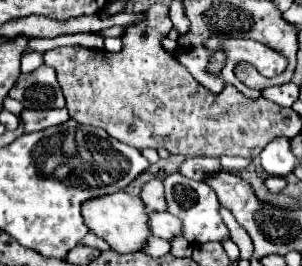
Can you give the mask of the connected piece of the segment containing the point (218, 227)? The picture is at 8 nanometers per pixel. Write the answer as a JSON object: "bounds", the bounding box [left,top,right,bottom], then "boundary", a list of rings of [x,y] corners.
{"bounds":[164,174,230,244],"boundary":[[[172,174],[164,180],[166,186],[166,202],[168,202],[168,212],[178,216],[184,224],[184,238],[190,244],[204,244],[204,242],[222,242],[224,238],[230,236],[226,224],[222,222],[222,216],[218,212],[220,202],[210,186],[206,182],[196,182],[190,180],[182,174]]]}

